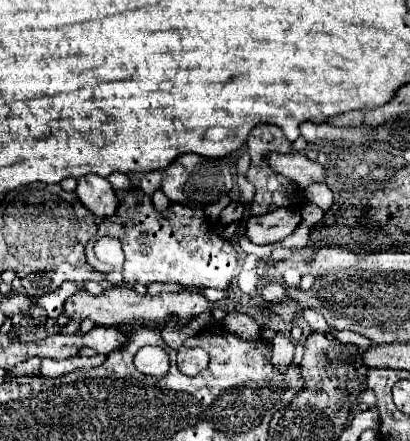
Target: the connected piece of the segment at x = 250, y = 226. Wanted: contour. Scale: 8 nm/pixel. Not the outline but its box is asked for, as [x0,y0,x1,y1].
[244,208,300,244]

